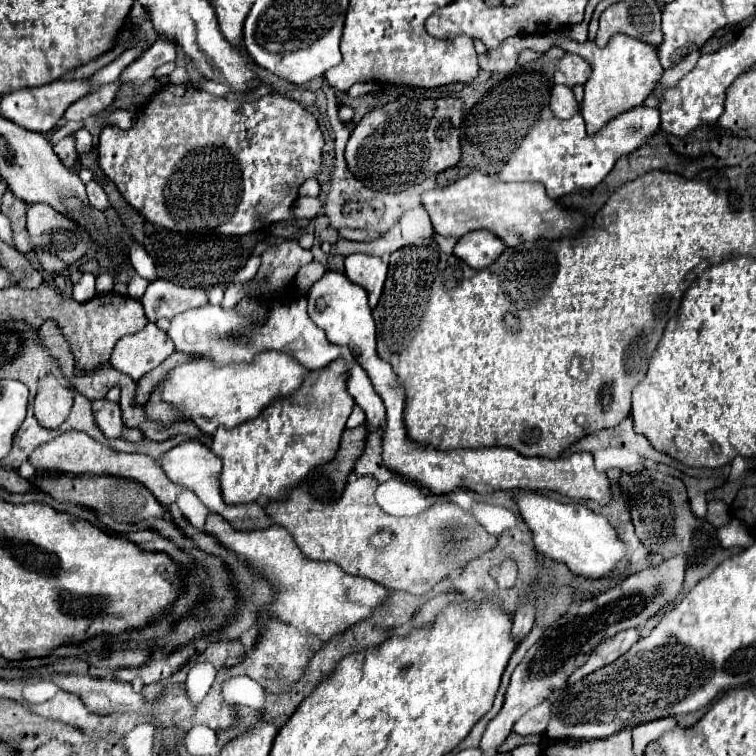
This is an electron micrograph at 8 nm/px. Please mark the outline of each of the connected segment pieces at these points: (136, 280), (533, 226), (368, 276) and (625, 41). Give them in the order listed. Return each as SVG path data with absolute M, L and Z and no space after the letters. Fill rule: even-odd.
M134 275L134 277L132 277L132 281L128 283L128 295L130 295L130 297L134 297L134 299L142 299L142 295L144 295L146 287L148 287L148 281L146 281L146 279L142 279L140 275Z
M472 171L456 183L432 189L422 195L422 205L430 215L432 229L442 237L462 237L474 229L488 229L496 233L508 247L520 245L520 241L534 241L540 237L560 239L574 235L582 225L584 217L580 213L564 211L556 201L552 201L542 185L532 183L504 183L496 177Z
M364 253L348 255L344 265L346 265L346 277L352 283L356 283L368 291L370 307L374 309L382 295L388 265L380 257L372 257L372 255L364 255Z
M622 33L612 35L606 47L598 47L592 41L576 43L568 39L562 39L558 47L580 55L584 61L592 65L592 75L584 85L584 101L580 105L588 133L596 133L596 129L602 129L612 117L616 117L616 113L642 105L644 99L652 93L652 85L664 73L658 57L658 49L654 45L648 45L640 39L634 39Z

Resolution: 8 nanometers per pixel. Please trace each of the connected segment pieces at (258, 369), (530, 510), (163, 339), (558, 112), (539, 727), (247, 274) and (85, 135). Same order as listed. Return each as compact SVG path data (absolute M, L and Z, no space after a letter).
M262 351L250 363L230 363L214 367L212 361L198 359L172 369L162 383L162 399L170 401L186 419L194 421L206 435L218 427L234 427L256 419L278 397L292 395L308 377L310 369L282 351Z
M514 491L514 501L524 523L532 531L534 547L540 555L564 563L572 575L584 579L606 579L626 559L626 543L618 537L616 527L598 511L578 503L560 503L536 491Z
M148 323L142 331L122 337L110 357L110 365L138 381L142 375L158 367L174 351L172 341L154 323Z
M554 85L552 95L550 95L550 109L560 119L572 117L572 113L578 111L578 103L576 103L576 97L572 93L572 87L568 87L568 85Z
M544 700L544 703L532 707L526 711L516 723L514 723L514 733L518 735L532 735L532 733L544 733L546 725L550 719L550 702Z
M260 256L250 257L247 260L244 267L236 271L235 278L227 282L225 284L225 287L228 287L232 284L244 283L250 280L256 275L259 266L260 266Z
M78 129L74 133L74 137L76 137L76 149L78 149L78 153L88 153L90 147L92 147L92 135L86 129Z

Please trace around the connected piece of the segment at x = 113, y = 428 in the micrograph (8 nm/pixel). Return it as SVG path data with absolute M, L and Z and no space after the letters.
M104 399L102 407L92 411L92 413L94 413L96 425L100 427L100 431L106 437L120 437L124 423L122 423L122 411L120 411L118 403L112 403L112 401Z

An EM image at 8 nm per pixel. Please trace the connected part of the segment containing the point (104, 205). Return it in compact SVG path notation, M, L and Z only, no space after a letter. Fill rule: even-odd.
M90 181L90 183L86 185L86 191L88 191L88 199L90 199L90 205L92 205L92 207L96 207L98 211L108 211L108 209L112 209L112 205L110 205L104 189L102 189L96 181Z

